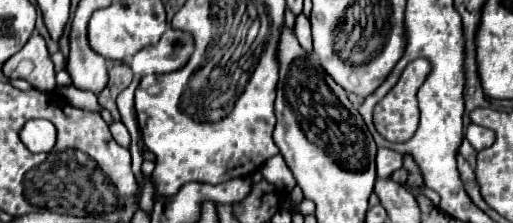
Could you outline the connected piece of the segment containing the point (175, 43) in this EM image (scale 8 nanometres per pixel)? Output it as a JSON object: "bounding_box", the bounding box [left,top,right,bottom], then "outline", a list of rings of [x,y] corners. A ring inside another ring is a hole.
{"bounding_box":[130,28,194,76],"outline":[[[168,28],[166,34],[162,34],[158,46],[146,46],[146,50],[134,54],[134,58],[130,60],[130,68],[136,76],[166,74],[186,64],[192,46],[194,44],[190,34],[182,34],[178,30]]]}

